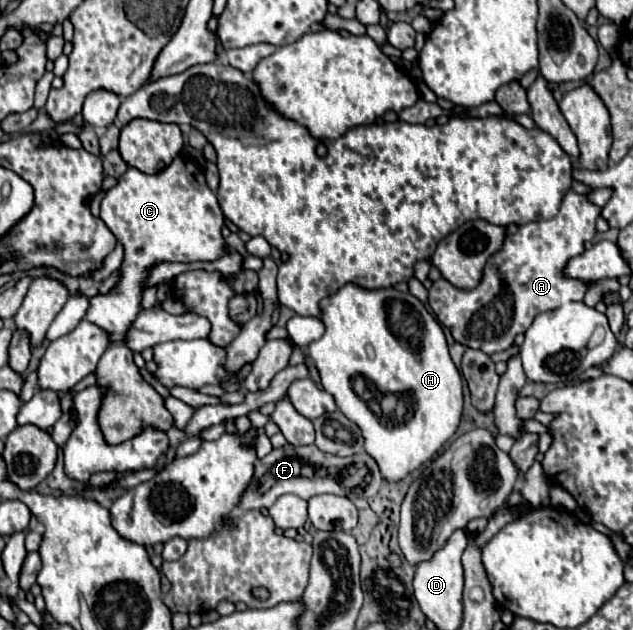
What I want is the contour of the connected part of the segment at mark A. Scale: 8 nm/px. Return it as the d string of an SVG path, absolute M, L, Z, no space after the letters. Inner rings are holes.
M568 191L562 199L556 217L536 223L526 223L516 235L508 235L502 251L492 255L484 267L484 277L480 285L472 291L462 291L452 287L446 279L438 279L430 287L430 307L438 321L450 329L452 337L464 347L480 349L486 355L504 351L512 345L518 333L526 333L536 315L558 309L570 301L582 301L588 283L566 279L560 269L574 255L584 251L584 243L596 235L596 219L602 207L594 205L588 197ZM498 265L518 265L518 271L508 273ZM502 293L502 317L474 317L482 307L488 307Z

